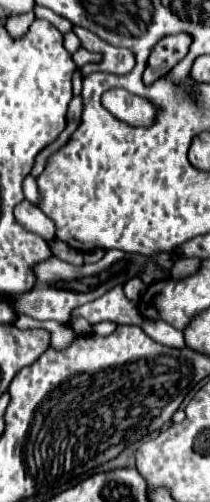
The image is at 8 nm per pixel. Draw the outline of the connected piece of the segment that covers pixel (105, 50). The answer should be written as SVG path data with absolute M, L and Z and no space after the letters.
M74 26L73 32L78 39L83 39L83 47L88 47L92 53L100 53L102 61L100 63L88 63L82 69L82 75L90 75L92 71L106 71L106 73L114 73L114 75L124 75L130 73L134 67L134 53L130 49L124 47L114 47L106 41L102 41L98 35L82 36L82 32L91 32L80 26Z

